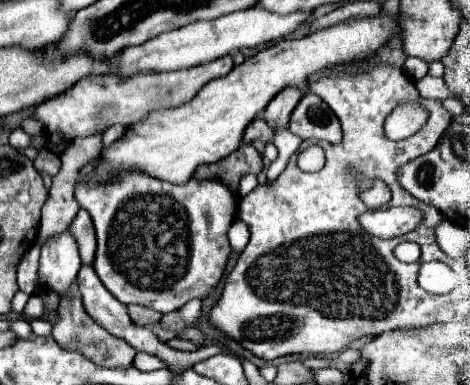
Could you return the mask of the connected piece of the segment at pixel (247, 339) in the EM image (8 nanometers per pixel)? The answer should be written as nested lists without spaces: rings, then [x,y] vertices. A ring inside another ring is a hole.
[[[374,64],[368,68],[368,72],[360,74],[332,74],[318,78],[316,82],[308,84],[308,88],[324,98],[324,102],[332,108],[340,120],[343,132],[340,144],[328,144],[328,142],[314,142],[304,140],[296,154],[290,156],[286,170],[276,180],[266,180],[264,184],[258,184],[250,194],[242,196],[238,204],[238,218],[248,226],[250,230],[250,242],[240,254],[234,270],[226,278],[224,292],[218,298],[218,302],[210,308],[208,320],[210,324],[220,330],[222,334],[228,334],[234,338],[242,348],[252,352],[254,356],[262,360],[272,360],[278,356],[288,354],[334,354],[342,350],[348,342],[368,336],[368,334],[382,334],[388,330],[400,330],[400,328],[412,328],[422,326],[422,316],[426,322],[430,322],[430,292],[422,290],[416,282],[420,264],[430,260],[440,260],[446,264],[454,264],[452,258],[448,258],[438,242],[434,228],[444,222],[444,216],[440,210],[422,204],[420,200],[408,196],[396,184],[396,168],[400,164],[406,164],[408,160],[414,160],[416,156],[422,156],[424,152],[430,152],[436,142],[440,140],[442,132],[452,122],[452,114],[440,104],[440,100],[422,98],[416,90],[414,80],[400,68],[392,64]],[[406,100],[418,100],[422,106],[426,106],[430,118],[426,126],[400,142],[392,142],[384,134],[384,120],[394,110],[398,102]],[[308,146],[322,146],[326,152],[326,166],[316,174],[306,174],[300,168],[296,168],[296,156],[308,148]],[[378,178],[388,184],[392,190],[392,200],[388,206],[414,206],[424,212],[424,220],[420,226],[400,238],[382,240],[368,232],[364,232],[358,224],[358,216],[366,212],[366,204],[360,200],[360,192],[372,187],[373,181]],[[406,240],[416,240],[422,248],[422,260],[414,264],[398,262],[392,254],[394,246]]]

